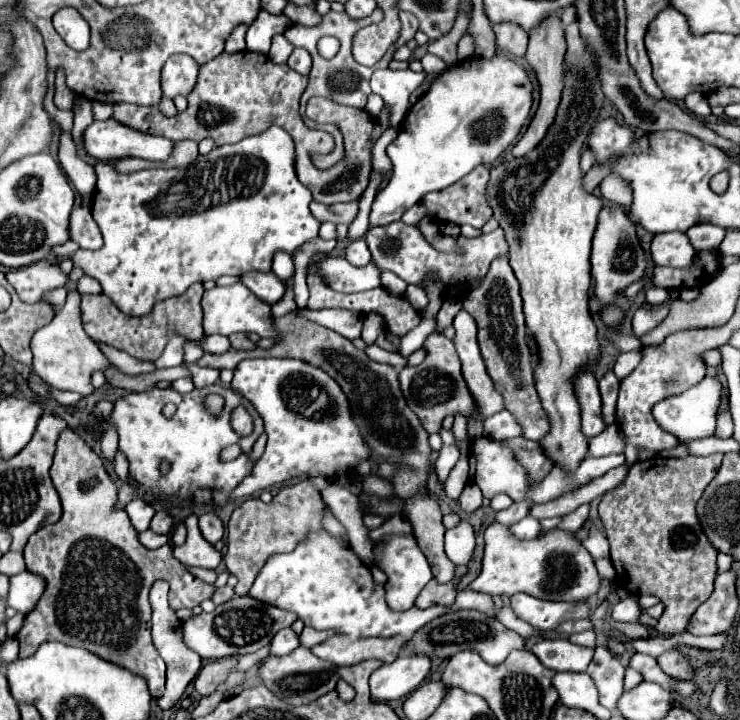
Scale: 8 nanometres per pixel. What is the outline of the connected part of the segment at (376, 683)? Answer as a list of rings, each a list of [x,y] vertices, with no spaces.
[[[403,654],[391,664],[383,664],[369,678],[371,698],[389,702],[405,698],[407,692],[419,688],[431,672],[431,658],[419,654]]]

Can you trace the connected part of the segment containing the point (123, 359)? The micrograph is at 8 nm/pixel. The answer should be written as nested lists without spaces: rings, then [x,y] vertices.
[[[98,341],[95,342],[108,360],[126,374],[137,375],[156,370],[155,365],[152,362],[141,362],[140,360],[137,360],[112,346]]]

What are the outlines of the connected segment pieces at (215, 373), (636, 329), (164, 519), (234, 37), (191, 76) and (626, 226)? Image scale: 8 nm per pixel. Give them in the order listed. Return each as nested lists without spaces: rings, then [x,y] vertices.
[[[189,364],[188,369],[192,375],[195,388],[203,388],[207,386],[207,384],[214,384],[220,376],[220,370],[209,367],[199,367],[197,364]]]
[[[669,302],[661,304],[661,306],[659,306],[657,310],[653,310],[653,312],[647,312],[647,310],[639,308],[639,310],[633,314],[633,334],[639,338],[639,336],[643,336],[645,332],[649,332],[661,318],[665,318],[665,316],[667,316],[667,304],[669,304]]]
[[[157,512],[151,520],[151,530],[159,534],[169,534],[173,528],[173,518],[167,512]]]
[[[237,26],[237,28],[233,30],[233,34],[229,36],[227,44],[225,44],[225,52],[235,54],[235,52],[247,50],[247,48],[245,48],[245,32],[247,32],[247,26]]]
[[[175,54],[167,60],[165,68],[163,68],[163,96],[167,98],[175,98],[177,94],[187,96],[195,82],[197,82],[197,74],[199,74],[199,66],[195,64],[193,58],[185,56],[185,54]]]
[[[605,206],[599,214],[599,224],[593,236],[591,250],[591,276],[595,280],[597,298],[607,304],[629,284],[637,282],[647,268],[645,252],[639,248],[639,238],[635,234],[635,224],[627,218],[627,212],[619,206]]]

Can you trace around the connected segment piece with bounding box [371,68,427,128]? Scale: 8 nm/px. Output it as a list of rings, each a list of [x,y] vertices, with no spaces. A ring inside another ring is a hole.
[[[377,70],[371,78],[371,90],[379,94],[389,108],[389,126],[398,128],[411,108],[409,94],[425,82],[423,72],[413,70]]]

